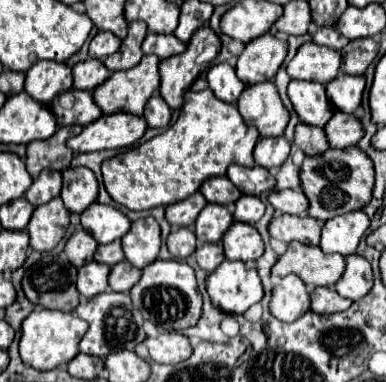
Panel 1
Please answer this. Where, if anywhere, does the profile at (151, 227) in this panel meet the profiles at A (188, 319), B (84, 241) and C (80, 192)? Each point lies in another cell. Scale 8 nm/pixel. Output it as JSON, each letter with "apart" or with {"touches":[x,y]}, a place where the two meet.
{"A":{"touches":[149,263]},"B":"apart","C":"apart"}

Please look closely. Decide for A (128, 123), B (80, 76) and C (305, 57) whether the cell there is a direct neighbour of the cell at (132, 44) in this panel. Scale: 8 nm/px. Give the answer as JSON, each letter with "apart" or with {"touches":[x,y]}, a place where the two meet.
{"A":"apart","B":{"touches":[106,67]},"C":"apart"}

